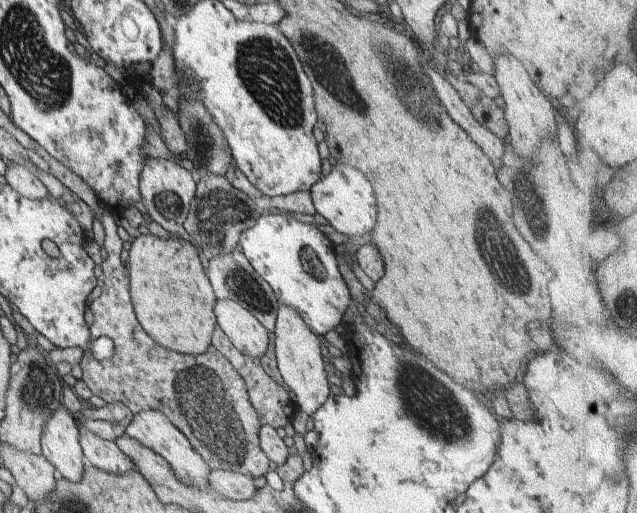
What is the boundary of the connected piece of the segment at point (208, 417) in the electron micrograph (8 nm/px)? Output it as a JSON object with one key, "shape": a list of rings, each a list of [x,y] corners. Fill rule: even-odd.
{"shape":[[[38,146],[35,150],[50,165],[50,172],[88,204],[94,218],[100,219],[105,228],[104,248],[108,258],[101,263],[105,281],[102,293],[89,306],[94,315],[94,322],[89,327],[93,339],[112,339],[115,355],[100,362],[90,351],[84,351],[81,360],[83,381],[92,394],[102,390],[116,392],[112,394],[112,400],[104,402],[120,402],[135,415],[147,410],[165,414],[212,470],[242,472],[253,479],[265,476],[273,465],[259,443],[261,424],[250,402],[245,380],[212,344],[202,354],[184,354],[160,346],[146,334],[133,309],[129,270],[120,259],[123,241],[116,231],[117,220],[114,220],[112,212],[104,212],[104,208],[100,208],[95,192],[81,176],[66,168],[44,148]]]}

